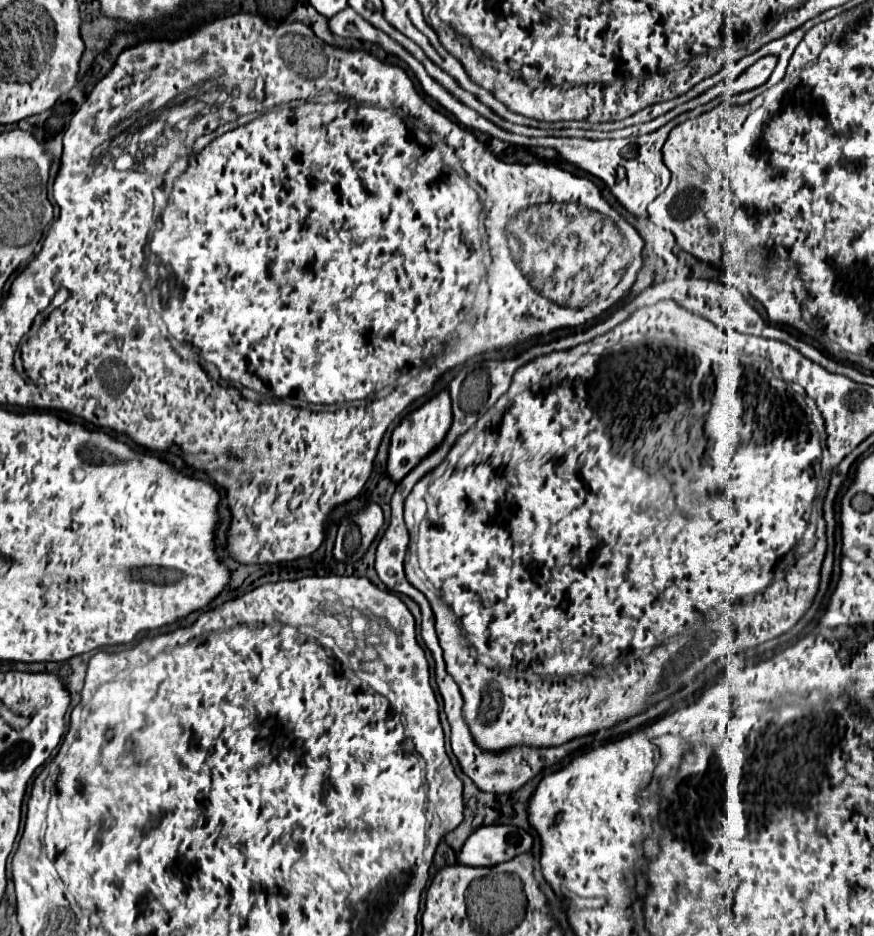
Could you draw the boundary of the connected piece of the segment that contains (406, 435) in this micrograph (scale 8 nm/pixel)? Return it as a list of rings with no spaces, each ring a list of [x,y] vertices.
[[[448,390],[440,392],[438,396],[428,400],[424,406],[420,406],[412,414],[408,414],[392,432],[390,452],[388,452],[388,476],[390,476],[390,480],[392,482],[402,480],[402,476],[406,476],[406,472],[416,468],[422,458],[426,458],[430,452],[434,452],[434,448],[438,448],[438,444],[442,444],[450,424],[452,424],[452,408],[450,408]]]

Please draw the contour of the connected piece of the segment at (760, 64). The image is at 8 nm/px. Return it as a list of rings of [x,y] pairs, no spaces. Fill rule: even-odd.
[[[766,56],[766,58],[760,58],[756,64],[752,64],[752,66],[748,68],[750,90],[756,88],[756,86],[762,86],[762,84],[770,78],[774,66],[776,66],[776,56]]]

